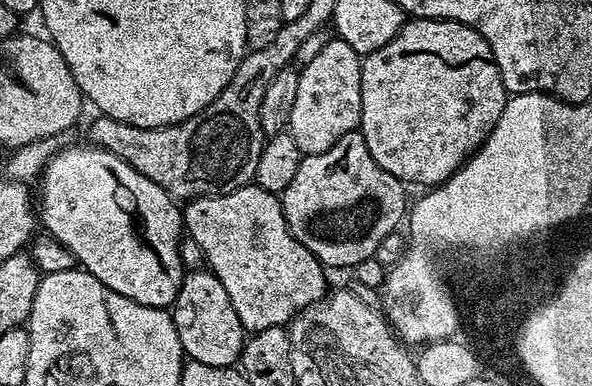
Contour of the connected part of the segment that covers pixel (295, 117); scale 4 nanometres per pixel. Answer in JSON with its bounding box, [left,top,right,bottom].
[287,38,362,156]

